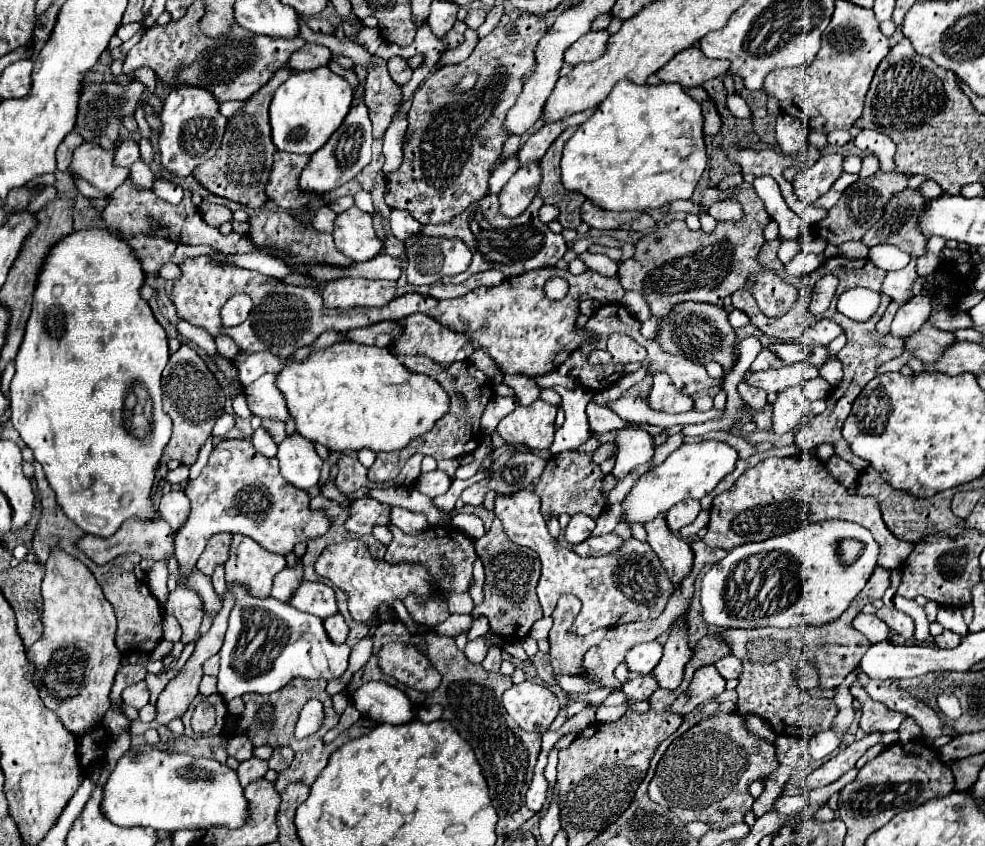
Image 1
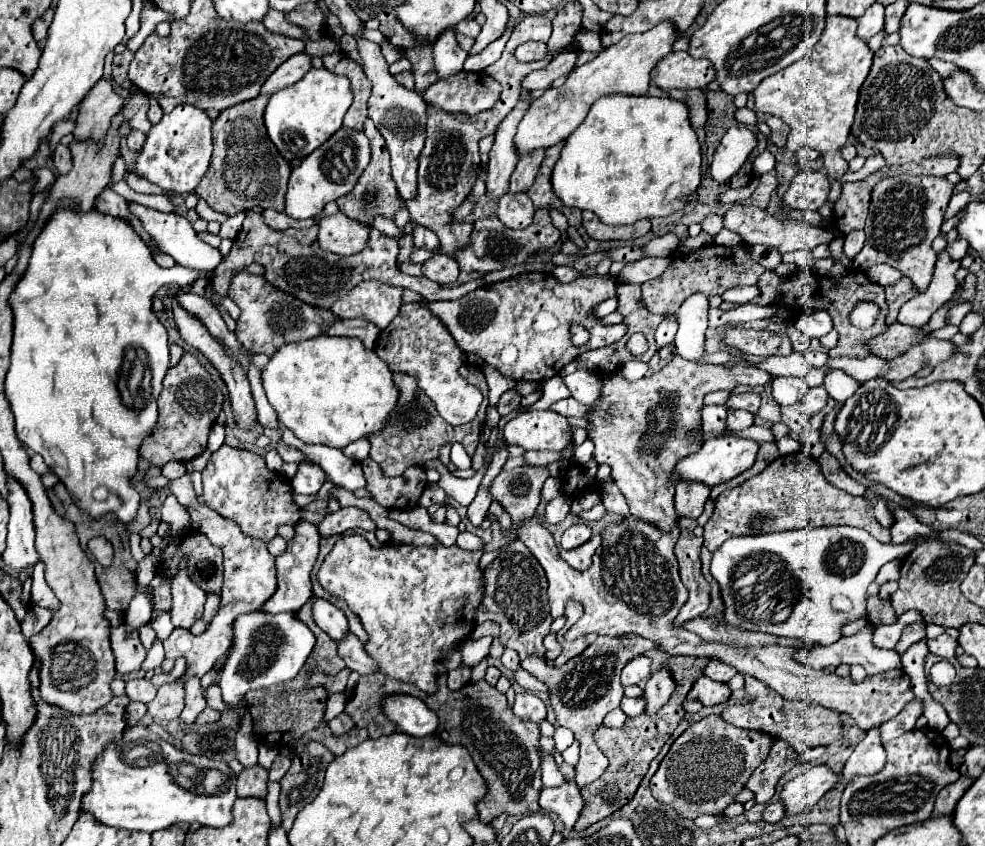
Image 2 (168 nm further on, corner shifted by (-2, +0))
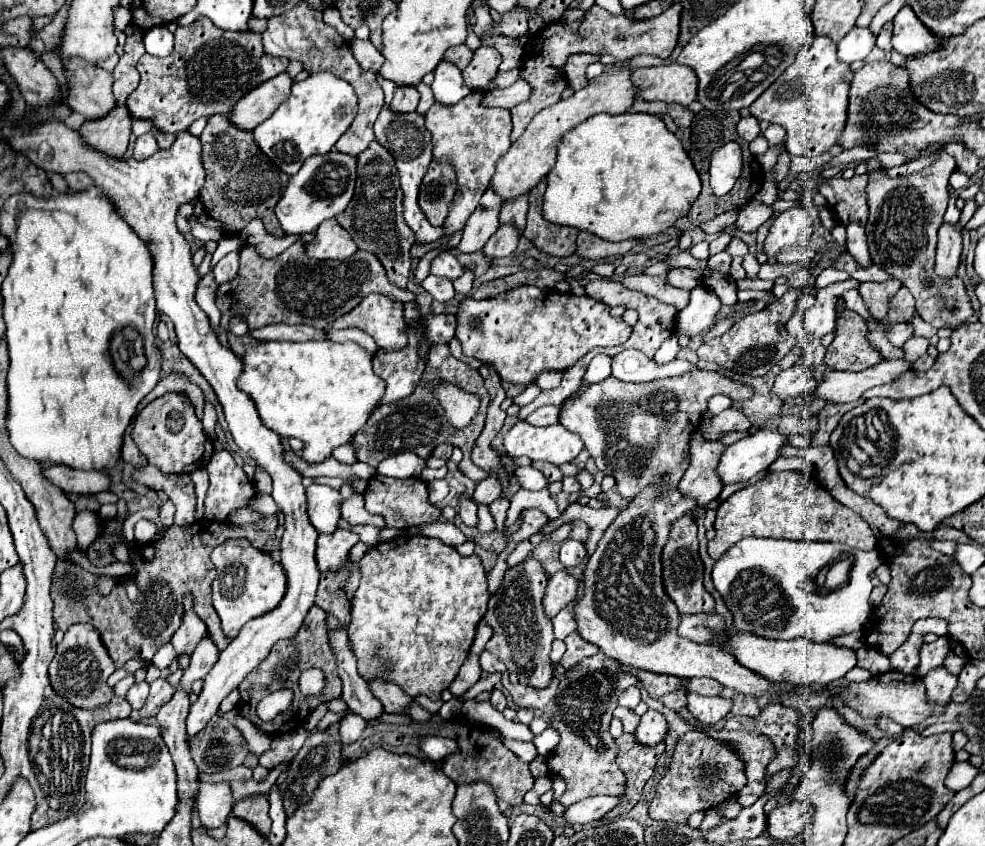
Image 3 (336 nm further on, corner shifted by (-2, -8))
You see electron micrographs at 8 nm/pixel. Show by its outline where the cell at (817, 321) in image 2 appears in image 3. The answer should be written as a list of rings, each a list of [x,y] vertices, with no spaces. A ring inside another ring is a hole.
[[[854,278],[818,289],[816,303],[806,311],[806,329],[816,337],[824,337],[836,327],[836,296],[851,289],[858,289],[860,282]]]

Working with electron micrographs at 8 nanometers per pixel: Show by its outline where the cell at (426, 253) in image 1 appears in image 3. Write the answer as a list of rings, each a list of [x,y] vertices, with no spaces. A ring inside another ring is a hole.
[[[430,275],[430,277],[424,279],[422,285],[424,285],[424,289],[426,289],[436,301],[440,301],[440,303],[446,303],[446,301],[450,301],[450,299],[456,295],[456,291],[454,291],[454,287],[452,287],[452,281],[448,281],[448,279],[444,279],[444,277]]]

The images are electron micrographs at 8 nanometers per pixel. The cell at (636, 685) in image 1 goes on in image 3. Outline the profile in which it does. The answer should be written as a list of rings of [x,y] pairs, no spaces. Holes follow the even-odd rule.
[[[616,707],[614,717],[618,717],[624,723],[624,733],[634,733],[638,727],[638,721],[640,721],[640,717],[634,711],[624,709],[624,707]]]

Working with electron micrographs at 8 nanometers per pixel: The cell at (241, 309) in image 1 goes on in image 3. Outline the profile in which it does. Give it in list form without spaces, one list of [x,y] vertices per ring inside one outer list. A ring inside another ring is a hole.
[[[298,241],[274,259],[258,257],[252,247],[240,249],[240,273],[234,281],[220,285],[216,293],[216,305],[222,311],[220,327],[224,331],[228,329],[232,315],[242,315],[251,330],[270,323],[302,323],[316,329],[326,329],[374,291],[386,295],[392,301],[414,301],[414,293],[402,291],[388,281],[386,271],[376,255],[356,251],[352,259],[316,261],[306,257],[304,243]]]

